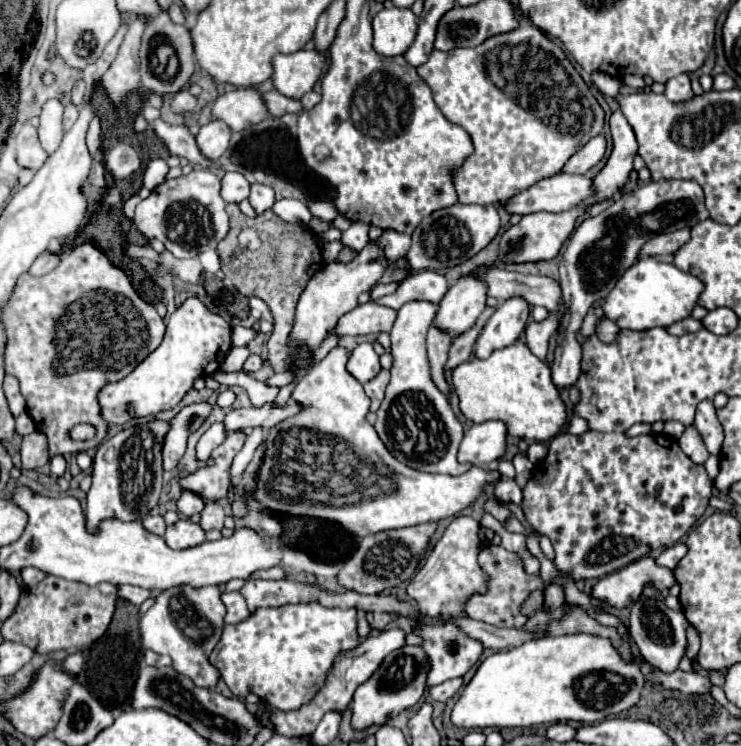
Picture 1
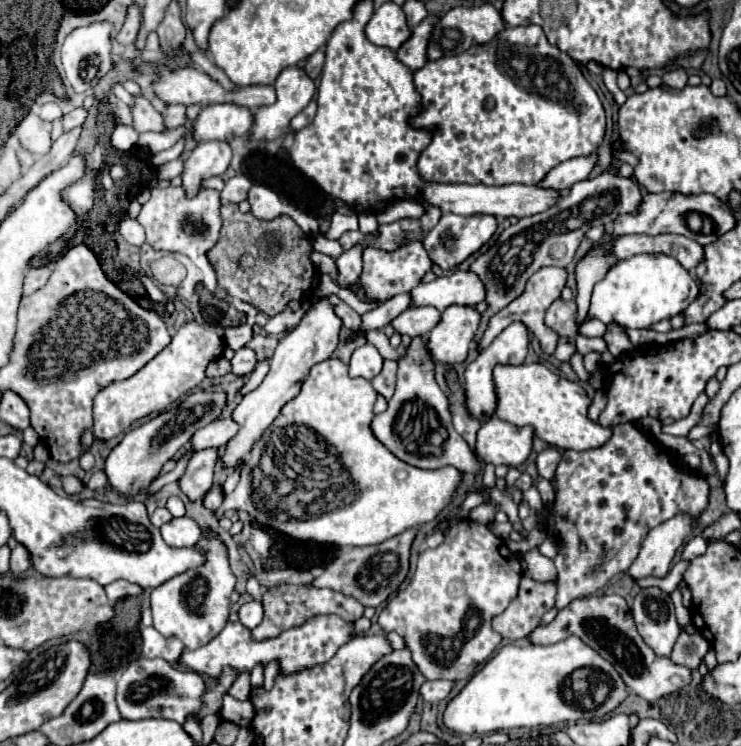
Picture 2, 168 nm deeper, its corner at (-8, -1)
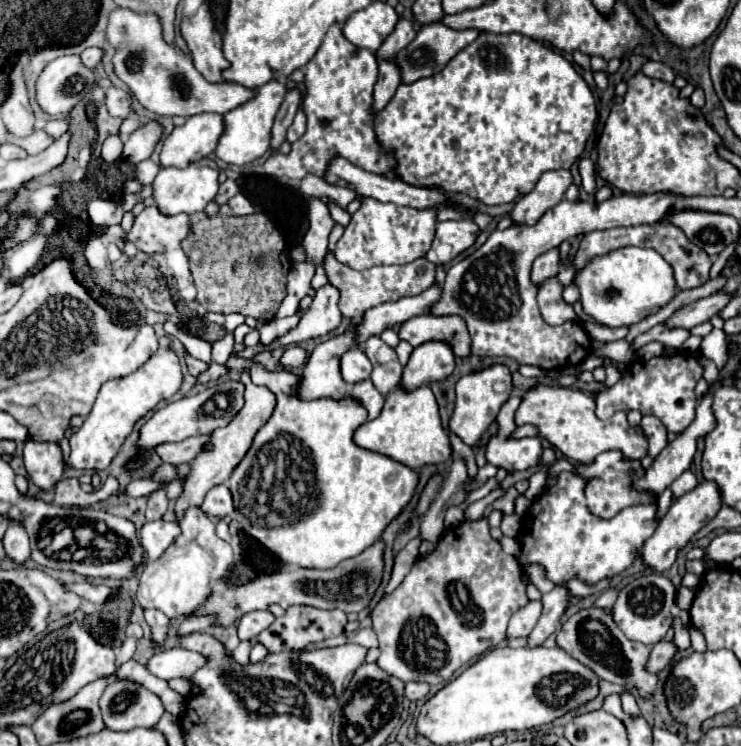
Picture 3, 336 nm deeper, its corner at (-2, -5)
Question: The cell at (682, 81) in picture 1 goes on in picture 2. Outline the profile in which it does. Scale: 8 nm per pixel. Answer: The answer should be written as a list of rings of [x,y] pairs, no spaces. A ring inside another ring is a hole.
[[[674,68],[674,70],[666,72],[666,74],[662,76],[662,80],[664,80],[666,86],[670,86],[670,88],[674,88],[674,90],[682,90],[682,88],[688,84],[688,74],[686,74],[682,68]]]

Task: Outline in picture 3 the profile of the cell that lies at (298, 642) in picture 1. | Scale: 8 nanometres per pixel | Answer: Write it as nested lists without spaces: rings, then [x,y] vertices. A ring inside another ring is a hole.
[[[172,648],[164,652],[156,652],[146,668],[150,674],[162,678],[162,680],[172,680],[172,678],[190,678],[198,668],[202,668],[206,658],[198,652],[182,650],[182,648]]]

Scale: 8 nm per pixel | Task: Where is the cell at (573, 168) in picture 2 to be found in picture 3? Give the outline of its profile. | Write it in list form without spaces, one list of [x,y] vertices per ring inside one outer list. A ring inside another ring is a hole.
[[[550,170],[544,172],[536,184],[536,188],[522,196],[514,210],[510,212],[512,224],[536,224],[536,220],[540,220],[540,216],[548,210],[554,208],[562,198],[564,192],[568,190],[568,186],[572,184],[572,174],[570,170]]]

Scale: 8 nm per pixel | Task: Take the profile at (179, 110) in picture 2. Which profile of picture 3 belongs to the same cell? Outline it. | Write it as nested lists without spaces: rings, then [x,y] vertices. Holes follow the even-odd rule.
[[[150,120],[148,124],[144,124],[142,128],[138,128],[136,132],[132,132],[128,136],[128,140],[124,142],[124,150],[122,156],[130,162],[130,164],[138,164],[146,158],[150,158],[156,142],[162,136],[162,126],[156,120]]]

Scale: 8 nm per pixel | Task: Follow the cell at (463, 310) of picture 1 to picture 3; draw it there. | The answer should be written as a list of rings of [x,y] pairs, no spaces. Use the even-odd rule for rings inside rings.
[[[426,342],[414,348],[408,364],[404,366],[400,388],[412,392],[422,384],[446,380],[456,368],[456,356],[444,342]]]

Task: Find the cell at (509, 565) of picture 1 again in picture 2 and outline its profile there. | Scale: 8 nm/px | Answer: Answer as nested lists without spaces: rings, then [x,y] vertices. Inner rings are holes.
[[[522,574],[518,596],[510,602],[506,612],[494,616],[494,630],[506,640],[520,640],[540,624],[540,618],[554,606],[556,582],[530,580]]]

